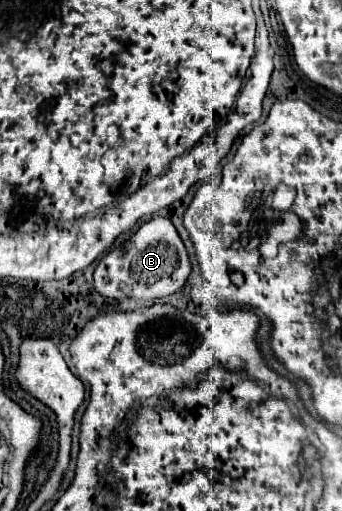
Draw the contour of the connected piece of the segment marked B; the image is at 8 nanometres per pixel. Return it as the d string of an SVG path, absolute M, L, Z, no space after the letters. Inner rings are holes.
M154 217L148 223L142 223L134 233L134 247L128 253L120 249L104 255L94 271L94 289L110 299L160 299L178 291L192 267L188 261L186 247L174 229L172 221L166 217Z

